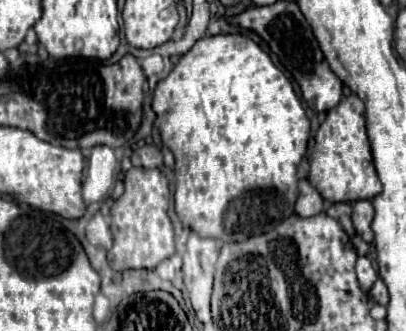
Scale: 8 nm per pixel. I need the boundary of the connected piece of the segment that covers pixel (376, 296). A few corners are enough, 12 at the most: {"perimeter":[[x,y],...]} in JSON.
{"perimeter":[[381,278],[375,280],[369,294],[377,304],[389,304],[389,292]]}

